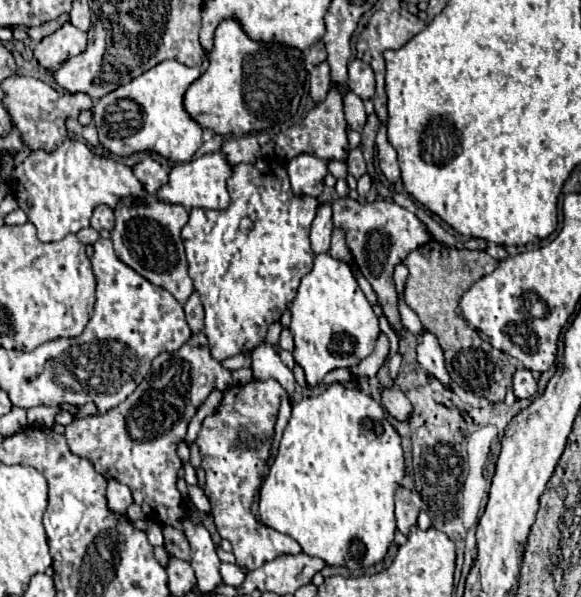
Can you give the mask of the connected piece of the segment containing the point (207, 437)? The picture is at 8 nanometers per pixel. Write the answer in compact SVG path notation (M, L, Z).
M252 380L244 386L230 386L214 414L206 416L198 434L202 470L206 472L204 492L212 504L214 524L224 540L230 540L236 564L246 570L256 570L262 564L282 556L300 554L302 548L290 536L282 536L272 528L260 528L250 514L252 494L268 472L266 460L274 436L274 424L280 410L280 398L286 390L276 380Z

